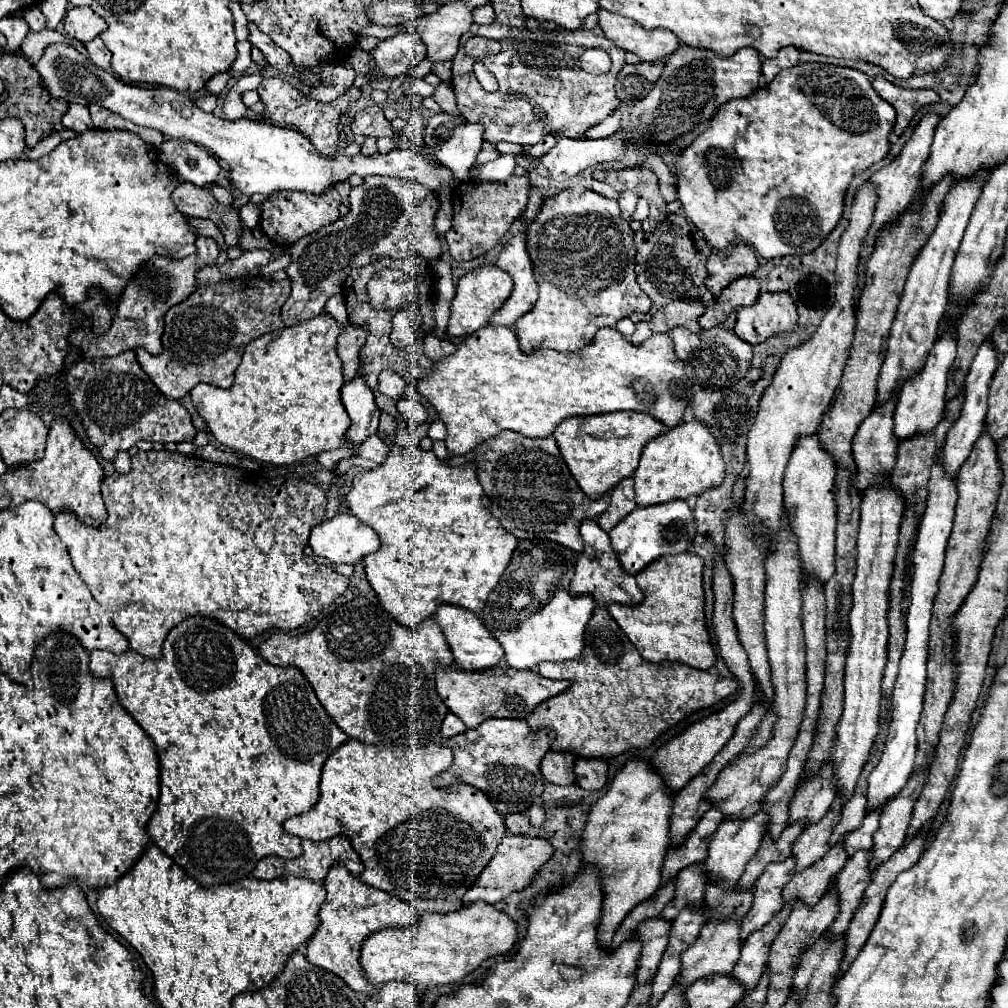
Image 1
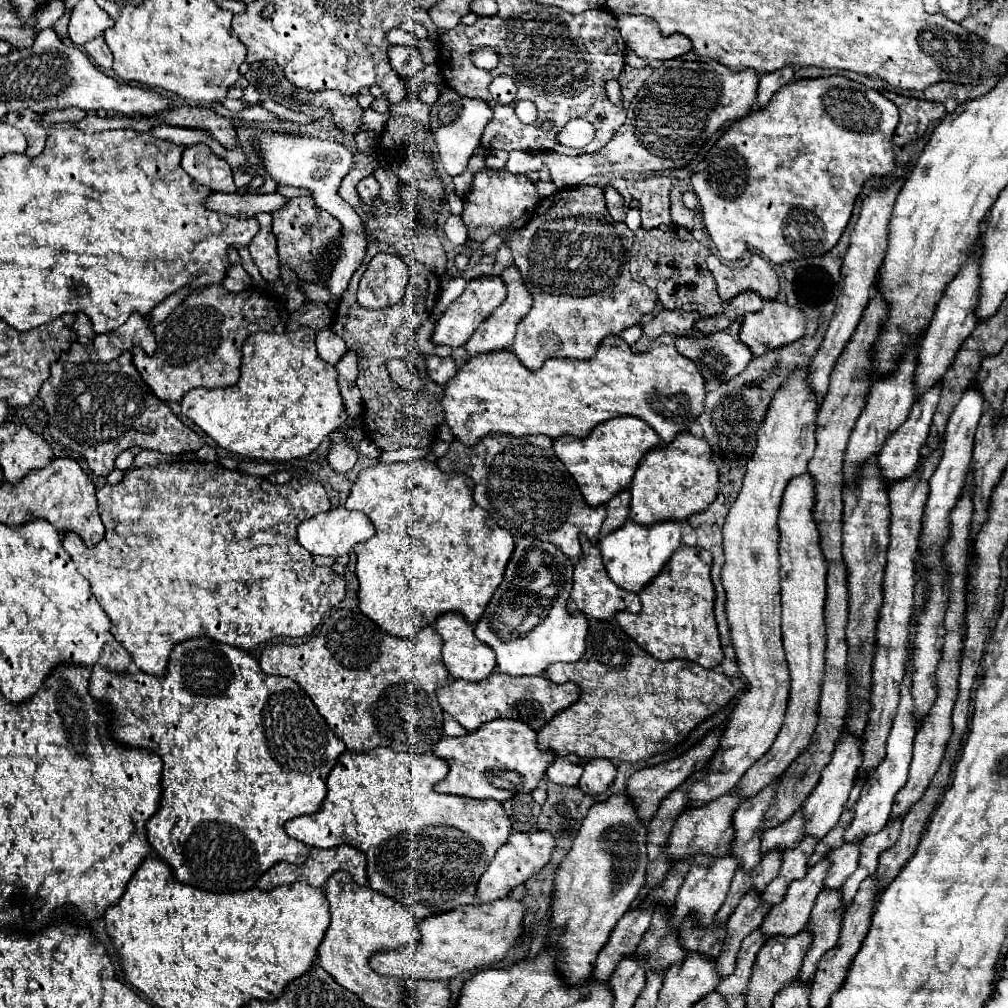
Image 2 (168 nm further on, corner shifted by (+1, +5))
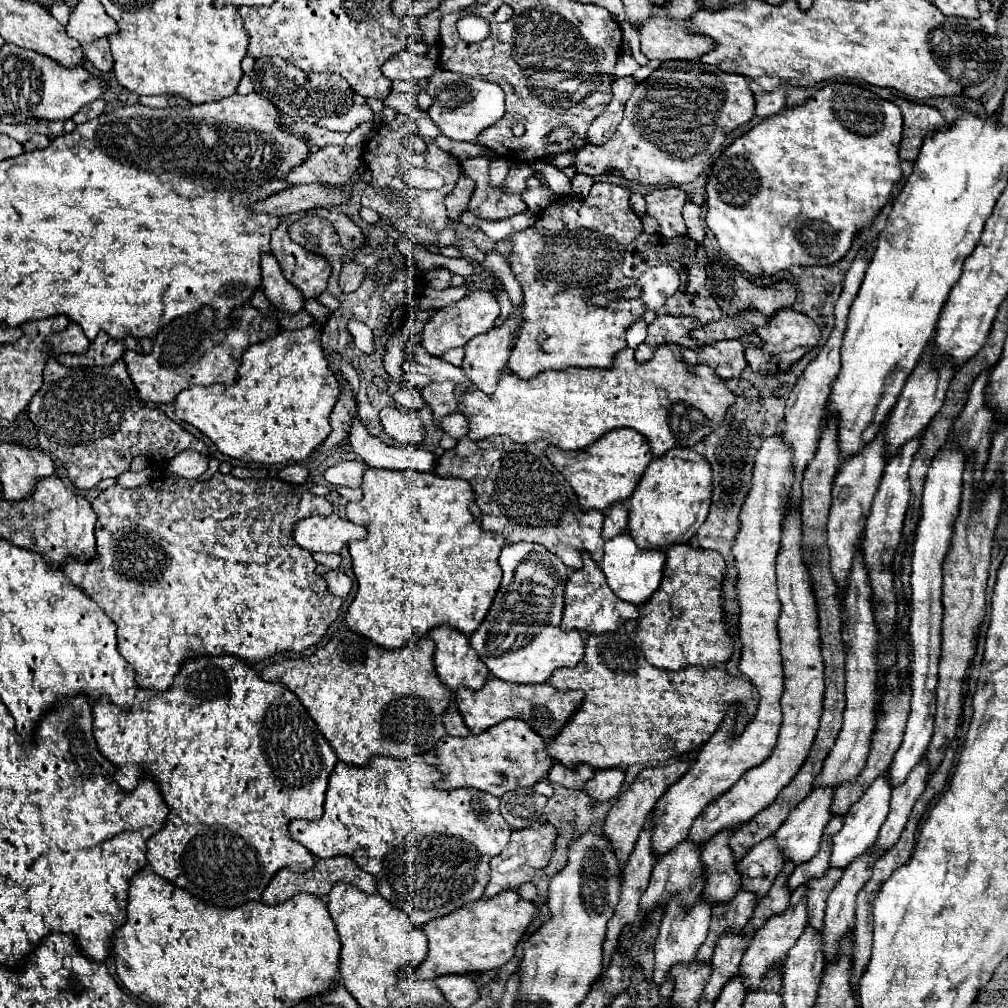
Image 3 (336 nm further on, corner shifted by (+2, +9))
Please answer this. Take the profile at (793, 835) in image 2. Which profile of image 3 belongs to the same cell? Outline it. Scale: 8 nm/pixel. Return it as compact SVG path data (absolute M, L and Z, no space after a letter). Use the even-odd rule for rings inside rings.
M774 835L760 841L738 863L738 871L742 873L742 889L754 891L758 899L762 899L772 887L776 875L782 871L784 861L786 859L782 857L782 851L778 845L774 845Z

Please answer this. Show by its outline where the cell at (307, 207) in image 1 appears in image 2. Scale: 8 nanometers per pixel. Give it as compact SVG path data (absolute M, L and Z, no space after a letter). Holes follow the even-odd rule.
M297 197L291 199L289 205L273 213L273 233L277 237L277 249L281 263L289 267L301 281L319 281L321 279L321 265L325 249L337 241L341 233L341 223L331 217L327 211L319 209L311 197Z

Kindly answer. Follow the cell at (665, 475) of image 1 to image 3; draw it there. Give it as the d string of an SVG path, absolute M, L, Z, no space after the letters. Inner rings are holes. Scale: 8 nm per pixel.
M674 447L666 451L662 457L656 457L646 467L638 487L630 497L630 517L628 517L628 533L636 541L640 549L662 549L672 543L686 543L692 535L696 535L698 527L706 521L712 497L712 467L710 463L696 453L692 447Z

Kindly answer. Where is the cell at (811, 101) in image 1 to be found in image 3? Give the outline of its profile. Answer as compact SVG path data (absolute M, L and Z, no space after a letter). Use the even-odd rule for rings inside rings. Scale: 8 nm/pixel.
M830 83L822 89L818 89L816 95L812 95L804 105L788 107L774 117L766 117L756 127L752 127L744 135L736 137L732 141L732 145L728 145L720 153L720 157L712 165L710 175L706 179L706 207L708 207L706 209L706 225L718 239L720 249L750 275L774 275L782 269L788 269L790 265L832 265L838 259L842 259L842 255L846 255L856 231L860 231L874 219L878 209L890 199L892 185L902 179L900 157L898 157L900 139L902 139L902 113L898 109L898 105L894 105L894 103L878 97L874 91L854 85L854 83Z

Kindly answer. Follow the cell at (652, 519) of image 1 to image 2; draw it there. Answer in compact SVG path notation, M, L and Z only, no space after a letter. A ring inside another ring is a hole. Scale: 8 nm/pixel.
M629 521L625 527L617 529L615 533L601 537L599 551L601 551L603 565L611 581L629 593L639 593L645 585L651 583L655 575L659 575L659 569L665 567L665 563L671 559L673 551L679 545L681 545L681 523L679 521L669 521L669 523L653 525L653 527L641 527Z

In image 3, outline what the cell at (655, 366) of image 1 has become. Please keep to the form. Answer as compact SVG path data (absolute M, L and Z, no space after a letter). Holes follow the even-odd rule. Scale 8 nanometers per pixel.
M662 345L662 349L656 349L654 357L646 363L638 363L634 359L634 349L624 347L622 351L616 353L610 369L568 367L564 371L542 371L540 375L528 381L504 369L498 377L494 395L480 393L476 389L476 391L466 391L460 397L462 413L464 417L468 417L470 423L468 437L472 441L480 441L492 435L506 435L516 443L546 439L548 443L564 451L578 451L586 449L598 437L602 437L612 429L630 427L640 431L648 439L654 457L662 457L674 445L692 447L694 443L698 443L702 437L706 437L720 425L726 407L730 407L734 401L736 401L734 393L720 381L714 369L706 365L696 365L692 369L682 359L678 345Z

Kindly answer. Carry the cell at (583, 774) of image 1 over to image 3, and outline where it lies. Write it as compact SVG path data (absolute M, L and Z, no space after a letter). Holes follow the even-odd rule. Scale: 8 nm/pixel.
M596 769L594 777L586 783L586 793L596 801L610 801L624 783L622 769Z

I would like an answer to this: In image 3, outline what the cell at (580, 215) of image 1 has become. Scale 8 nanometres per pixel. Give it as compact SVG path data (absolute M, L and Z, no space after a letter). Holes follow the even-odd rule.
M596 181L586 199L580 199L574 195L560 195L544 211L538 213L538 219L532 227L514 231L504 239L504 243L512 245L508 263L518 283L522 285L522 293L524 293L524 321L522 321L516 345L512 347L512 355L508 361L508 369L520 375L522 379L532 379L546 369L610 367L614 353L626 347L626 337L624 337L626 327L632 321L640 319L644 311L648 309L658 313L666 297L678 291L680 279L674 269L670 277L660 277L662 271L648 271L638 281L626 279L622 275L622 253L626 251L626 245L642 233L642 221L630 209L628 197L630 197L628 187L620 187L620 185L606 183L606 181ZM624 283L638 285L642 289L642 295L630 301L612 301L606 307L590 305L584 299L586 295L610 291L610 289L622 287Z

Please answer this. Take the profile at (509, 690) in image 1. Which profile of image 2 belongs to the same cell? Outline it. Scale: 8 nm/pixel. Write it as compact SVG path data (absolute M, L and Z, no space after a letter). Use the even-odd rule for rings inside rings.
M495 671L483 683L451 681L447 687L439 689L437 697L439 697L439 705L451 717L455 717L467 731L475 731L483 723L489 723L489 721L501 719L501 717L523 721L533 731L539 731L557 713L571 707L579 699L579 693L581 693L581 689L575 683L555 685L553 681L549 681L545 677L503 677L499 671Z

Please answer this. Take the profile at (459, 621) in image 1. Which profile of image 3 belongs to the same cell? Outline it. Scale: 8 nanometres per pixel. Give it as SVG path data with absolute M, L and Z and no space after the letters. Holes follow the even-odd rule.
M438 625L428 633L436 643L434 665L436 673L450 689L468 687L480 689L490 671L482 665L482 659L470 649L470 641L462 631L452 629L450 625Z

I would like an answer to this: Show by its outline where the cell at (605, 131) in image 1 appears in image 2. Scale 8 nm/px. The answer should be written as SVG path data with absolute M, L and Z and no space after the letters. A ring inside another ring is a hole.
M609 80L606 83L606 92L609 100L615 105L622 106L622 95L619 82L617 80Z

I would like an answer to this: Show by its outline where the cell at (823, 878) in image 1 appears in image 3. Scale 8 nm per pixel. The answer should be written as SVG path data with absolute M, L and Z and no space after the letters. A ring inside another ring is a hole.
M800 885L800 889L794 889L792 891L792 899L790 899L790 905L788 909L782 913L782 915L774 915L770 917L756 933L754 937L750 939L750 945L748 949L744 951L744 957L742 957L742 965L740 965L740 973L744 977L744 983L748 989L754 989L760 979L764 977L766 969L772 965L772 963L782 963L786 959L786 953L790 951L790 947L796 943L796 939L802 935L806 923L808 923L808 915L806 915L806 889L808 885Z

